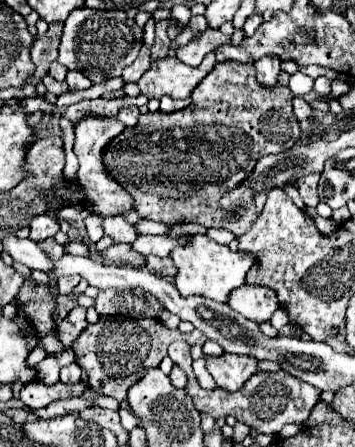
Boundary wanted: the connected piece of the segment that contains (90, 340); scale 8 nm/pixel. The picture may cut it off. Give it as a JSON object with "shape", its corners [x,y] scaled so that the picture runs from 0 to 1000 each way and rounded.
{"shape":[[[285,709],[279,723],[251,727],[223,758],[206,767],[211,790],[223,794],[217,812],[251,839],[251,866],[268,879],[324,888],[330,897],[358,893],[358,875],[375,857],[386,857],[408,826],[448,821],[459,799],[470,794],[470,776],[487,763],[527,763],[538,772],[572,772],[583,758],[566,740],[510,745],[504,736],[470,736],[448,714],[369,714],[369,709]]]}

